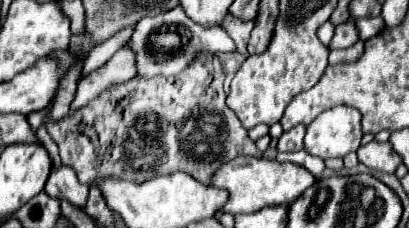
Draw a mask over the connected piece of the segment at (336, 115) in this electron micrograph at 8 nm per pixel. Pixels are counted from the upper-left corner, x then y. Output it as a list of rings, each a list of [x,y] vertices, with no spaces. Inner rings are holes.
[[[335,106],[307,126],[305,150],[323,160],[343,158],[361,146],[361,138],[361,112],[353,106]]]

